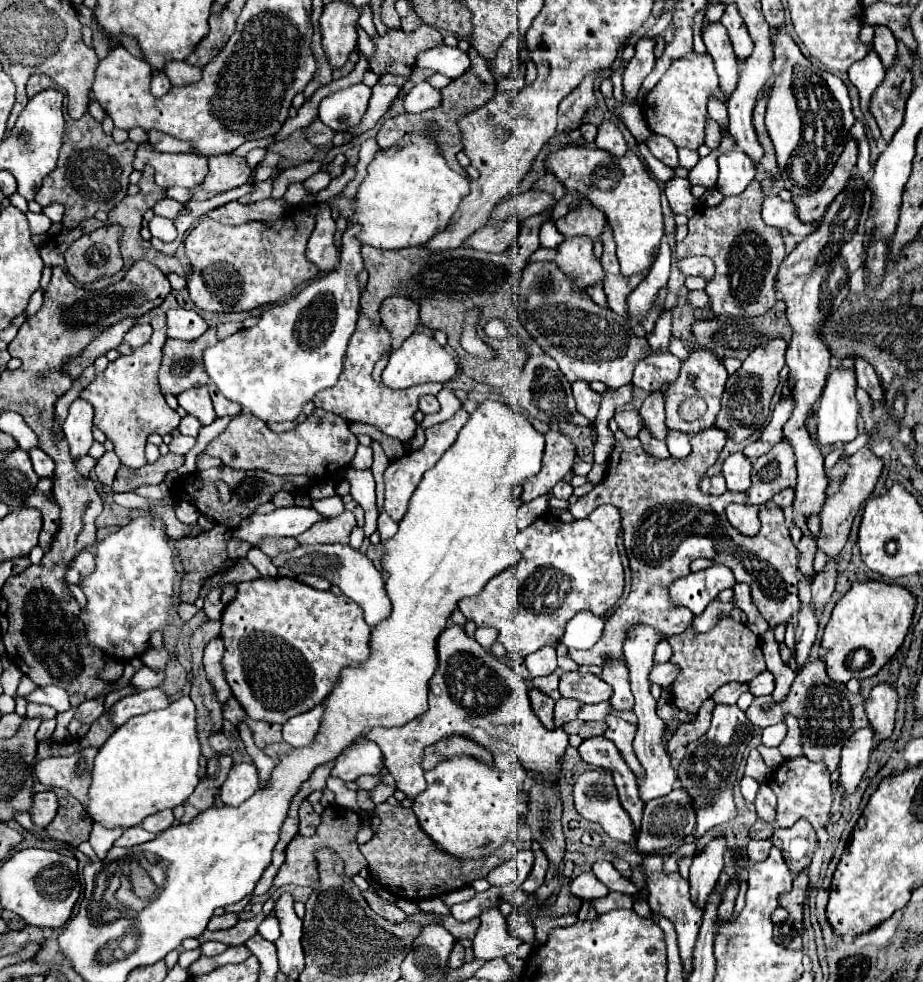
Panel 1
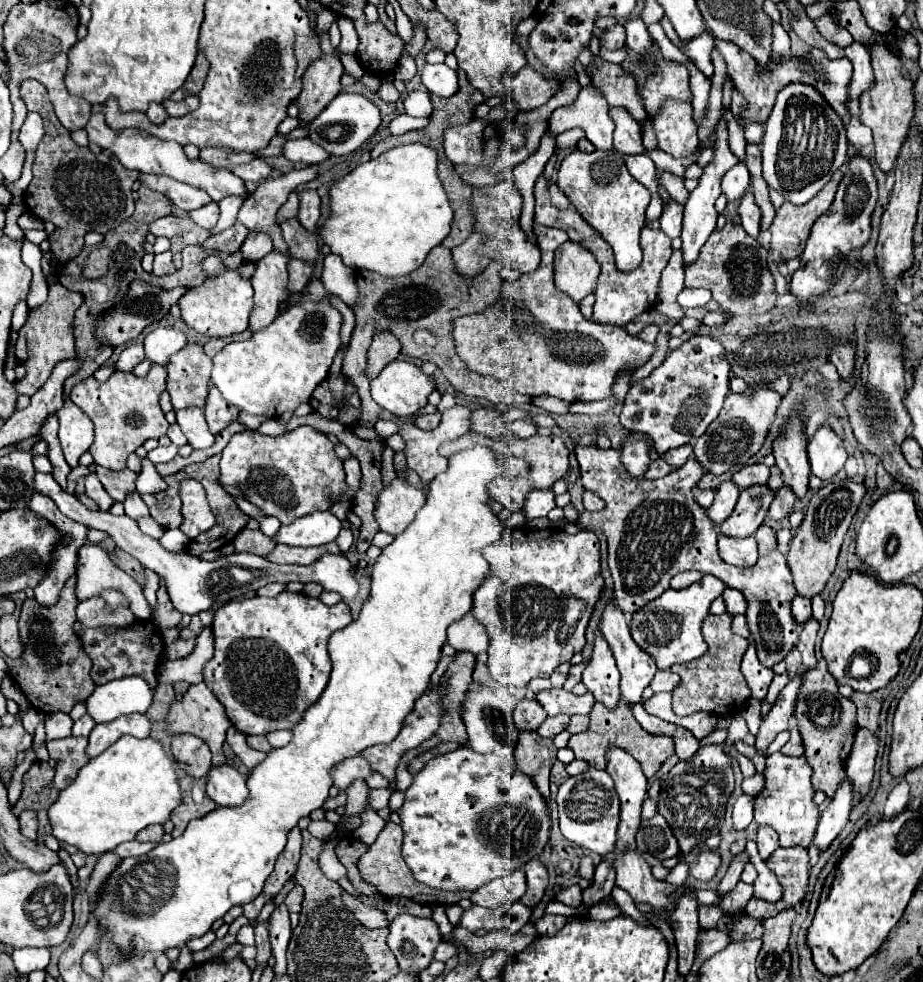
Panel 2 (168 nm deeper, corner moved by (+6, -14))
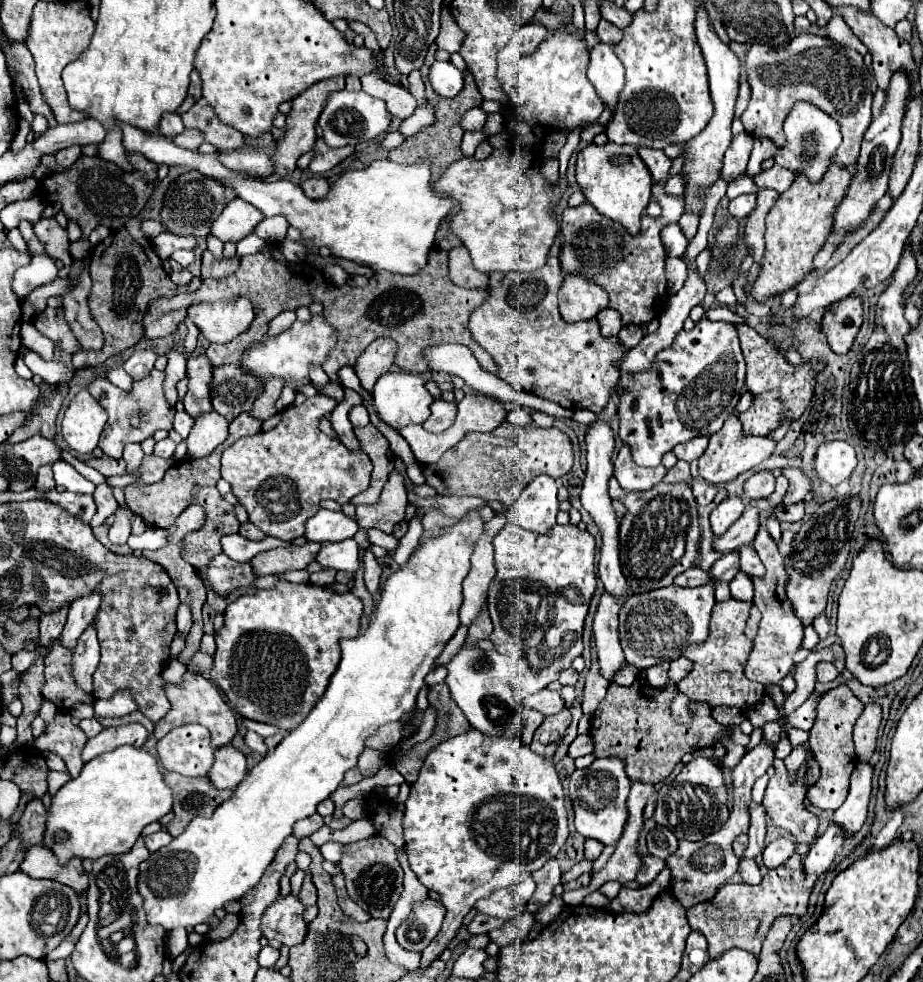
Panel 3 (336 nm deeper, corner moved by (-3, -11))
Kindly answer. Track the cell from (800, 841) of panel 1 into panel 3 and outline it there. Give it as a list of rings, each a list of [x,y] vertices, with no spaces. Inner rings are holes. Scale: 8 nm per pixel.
[[[796,852],[782,866],[768,870],[758,886],[724,884],[714,896],[714,900],[688,908],[690,928],[704,934],[704,938],[708,940],[710,958],[714,960],[732,948],[744,948],[758,958],[762,942],[768,934],[768,928],[778,916],[804,916],[806,914],[810,892],[804,888],[804,880],[806,876],[804,876],[804,866],[802,866],[802,856]]]

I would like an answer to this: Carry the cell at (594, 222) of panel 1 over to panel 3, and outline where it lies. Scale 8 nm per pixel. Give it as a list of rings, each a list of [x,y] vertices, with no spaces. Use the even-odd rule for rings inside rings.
[[[574,274],[564,278],[558,292],[558,310],[568,324],[592,320],[604,308],[608,308],[608,294],[600,286]]]

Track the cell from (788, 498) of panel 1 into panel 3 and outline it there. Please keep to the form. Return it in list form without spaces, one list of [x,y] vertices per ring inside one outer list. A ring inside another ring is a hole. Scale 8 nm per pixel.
[[[782,468],[782,476],[786,476],[788,482],[790,482],[784,504],[802,502],[804,496],[808,494],[808,490],[810,490],[810,480],[806,478],[806,474],[800,468]]]

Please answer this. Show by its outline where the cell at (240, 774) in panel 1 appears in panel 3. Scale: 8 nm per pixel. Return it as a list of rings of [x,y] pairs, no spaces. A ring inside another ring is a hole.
[[[226,744],[224,748],[214,750],[214,764],[208,772],[208,778],[216,788],[234,790],[244,776],[246,776],[246,756],[238,748]]]

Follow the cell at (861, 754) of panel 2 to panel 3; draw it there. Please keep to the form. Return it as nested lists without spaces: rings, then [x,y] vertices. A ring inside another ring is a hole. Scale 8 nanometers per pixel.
[[[858,762],[852,772],[848,798],[838,810],[834,810],[834,816],[830,820],[830,824],[840,826],[844,830],[846,838],[854,836],[862,828],[868,812],[870,790],[872,790],[872,766]]]

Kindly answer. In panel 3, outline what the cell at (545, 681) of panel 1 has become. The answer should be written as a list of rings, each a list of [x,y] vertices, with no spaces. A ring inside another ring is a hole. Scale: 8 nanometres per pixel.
[[[524,710],[522,714],[522,720],[524,720],[524,732],[522,732],[522,742],[524,742],[524,746],[530,746],[530,740],[532,740],[532,734],[534,734],[534,730],[542,724],[542,720],[544,720],[544,716],[540,714],[540,712],[536,712],[536,710]]]

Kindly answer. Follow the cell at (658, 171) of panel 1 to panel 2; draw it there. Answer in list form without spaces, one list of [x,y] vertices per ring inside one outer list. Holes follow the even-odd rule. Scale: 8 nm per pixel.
[[[671,197],[667,199],[667,205],[665,205],[665,211],[661,215],[661,229],[671,237],[679,237],[681,235],[681,221],[683,221],[683,205],[681,203],[675,203]]]

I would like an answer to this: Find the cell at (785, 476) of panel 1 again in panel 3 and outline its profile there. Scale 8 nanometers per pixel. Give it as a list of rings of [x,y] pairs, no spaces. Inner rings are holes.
[[[748,506],[744,510],[744,514],[722,536],[718,536],[712,542],[712,548],[716,552],[728,554],[732,550],[738,550],[738,548],[750,544],[754,540],[756,532],[758,532],[758,510]]]

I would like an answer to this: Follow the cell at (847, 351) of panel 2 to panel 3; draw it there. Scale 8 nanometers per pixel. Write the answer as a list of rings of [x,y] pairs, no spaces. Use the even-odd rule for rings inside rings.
[[[848,296],[844,300],[838,300],[838,304],[832,304],[822,320],[820,330],[828,338],[830,348],[836,354],[846,354],[862,326],[862,300]]]

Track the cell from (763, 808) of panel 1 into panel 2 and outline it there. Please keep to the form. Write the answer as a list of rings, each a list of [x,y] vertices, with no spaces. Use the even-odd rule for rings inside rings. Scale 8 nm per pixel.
[[[759,827],[757,829],[757,839],[755,839],[757,847],[759,847],[759,855],[763,859],[767,859],[777,847],[779,847],[779,839],[775,835],[773,827]]]

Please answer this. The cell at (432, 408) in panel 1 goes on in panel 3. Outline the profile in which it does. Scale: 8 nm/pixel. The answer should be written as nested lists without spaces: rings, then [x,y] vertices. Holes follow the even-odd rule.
[[[434,400],[432,408],[430,408],[430,418],[422,424],[424,430],[432,432],[432,434],[440,434],[444,432],[448,426],[454,424],[456,418],[456,404],[444,402],[444,400]]]

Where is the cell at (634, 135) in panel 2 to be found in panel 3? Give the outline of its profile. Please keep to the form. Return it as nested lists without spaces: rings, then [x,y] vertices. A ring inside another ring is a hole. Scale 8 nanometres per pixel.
[[[638,148],[640,158],[644,160],[644,164],[648,166],[652,180],[660,182],[666,180],[670,176],[670,168],[672,168],[672,160],[662,152],[662,150],[652,150],[652,148]]]

